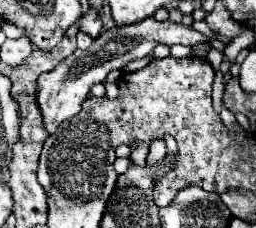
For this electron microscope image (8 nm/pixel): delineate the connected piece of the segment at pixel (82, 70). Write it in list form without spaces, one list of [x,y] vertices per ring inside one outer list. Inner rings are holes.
[[[145,18],[135,24],[115,26],[111,30],[105,30],[97,40],[93,40],[91,48],[87,48],[87,50],[77,48],[55,70],[39,76],[37,102],[41,106],[41,114],[45,116],[45,126],[47,126],[49,134],[53,134],[63,120],[69,120],[81,112],[81,104],[89,96],[91,86],[95,82],[103,82],[111,70],[123,68],[129,60],[149,56],[157,44],[193,46],[193,44],[203,44],[203,42],[209,42],[209,38],[203,36],[201,32],[193,30],[191,26],[175,26],[169,20],[157,22],[155,18]]]

